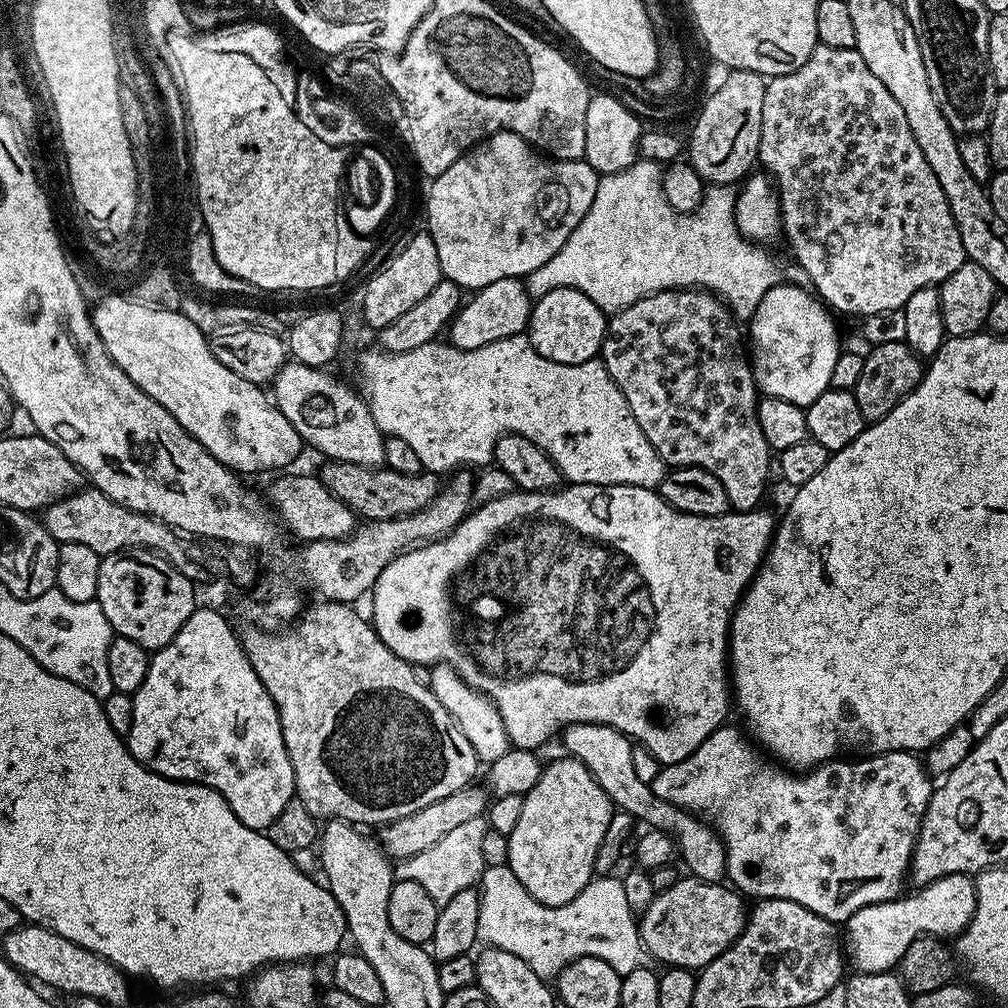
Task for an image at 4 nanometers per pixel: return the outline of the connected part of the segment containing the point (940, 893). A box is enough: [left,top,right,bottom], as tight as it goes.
[842,875,976,973]

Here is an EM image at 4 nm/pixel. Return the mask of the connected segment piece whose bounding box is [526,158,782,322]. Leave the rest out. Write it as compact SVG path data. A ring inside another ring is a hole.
M637 158L630 167L621 172L600 176L598 190L594 194L594 202L590 202L590 210L586 210L586 218L582 218L582 222L578 222L578 226L574 226L574 234L570 234L570 238L566 238L566 242L562 242L562 250L558 250L558 254L554 254L554 258L550 258L550 262L542 262L542 266L538 266L538 270L534 270L526 277L528 295L538 298L542 294L550 294L550 290L573 288L582 294L586 294L586 298L590 298L590 302L597 304L604 313L615 314L626 310L626 306L634 306L634 302L638 302L655 292L665 292L671 288L702 288L715 292L727 304L737 321L747 322L751 320L754 310L758 310L758 302L762 302L766 290L770 290L774 285L781 283L782 280L780 268L776 265L775 258L764 248L767 247L749 240L747 236L740 233L740 228L736 225L736 192L731 187L709 187L700 200L696 211L676 212L668 205L664 197L664 178L661 165L654 160Z

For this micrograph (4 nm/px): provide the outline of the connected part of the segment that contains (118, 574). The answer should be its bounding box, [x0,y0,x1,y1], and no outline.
[95,550,198,650]

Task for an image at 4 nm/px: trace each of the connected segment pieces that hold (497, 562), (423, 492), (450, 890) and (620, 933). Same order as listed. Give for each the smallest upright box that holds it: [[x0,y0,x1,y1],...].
[[370,484,778,766],[318,460,442,521],[393,819,487,907],[478,874,645,981]]

